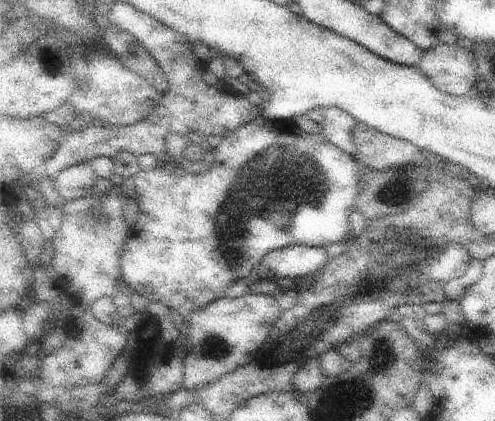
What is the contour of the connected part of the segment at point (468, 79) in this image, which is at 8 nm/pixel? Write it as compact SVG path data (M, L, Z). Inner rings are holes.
M440 43L425 50L418 67L434 86L449 95L471 96L479 81L474 53L456 43Z

